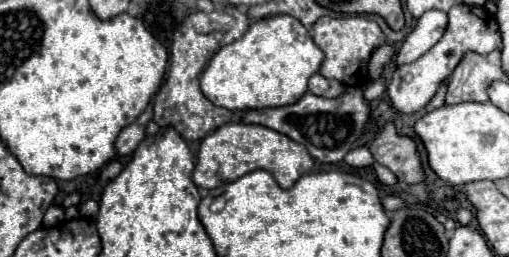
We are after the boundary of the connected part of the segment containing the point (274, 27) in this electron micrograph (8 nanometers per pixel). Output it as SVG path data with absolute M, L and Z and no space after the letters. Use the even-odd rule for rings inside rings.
M269 16L251 24L243 38L223 46L209 62L207 70L201 76L203 94L221 108L227 110L261 110L261 108L279 108L295 104L307 92L307 80L319 70L325 54L313 42L309 30L293 16Z

